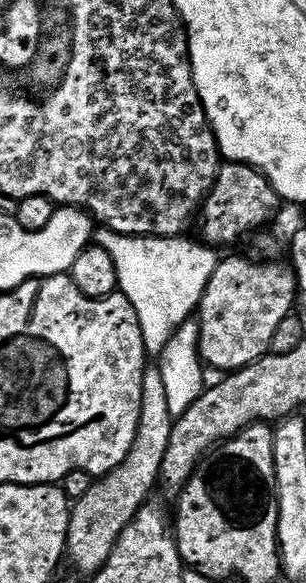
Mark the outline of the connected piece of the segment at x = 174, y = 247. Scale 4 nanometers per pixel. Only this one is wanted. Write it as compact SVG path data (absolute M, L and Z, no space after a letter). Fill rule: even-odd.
M100 226L93 231L93 243L107 252L115 266L117 289L132 304L140 324L141 342L149 357L156 358L177 327L195 311L219 255L210 245L174 235L120 234Z

